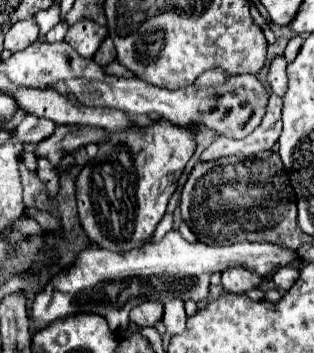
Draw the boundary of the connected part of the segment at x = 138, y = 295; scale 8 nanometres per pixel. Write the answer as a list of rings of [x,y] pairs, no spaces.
[[[171,230],[165,234],[165,238],[157,244],[149,244],[141,250],[131,250],[125,254],[117,254],[111,250],[101,248],[89,248],[83,250],[75,262],[73,268],[69,268],[65,274],[55,276],[43,292],[37,294],[31,316],[35,324],[47,326],[53,320],[79,314],[79,312],[91,312],[99,314],[107,320],[109,328],[113,332],[125,332],[129,326],[129,312],[133,306],[147,302],[147,300],[159,300],[167,302],[171,298],[183,298],[183,300],[195,300],[201,302],[209,294],[209,278],[213,272],[221,272],[229,266],[243,266],[251,272],[257,272],[261,278],[273,274],[275,268],[289,266],[297,260],[297,252],[283,248],[279,244],[269,242],[237,242],[231,246],[207,246],[201,242],[187,242],[181,238],[177,230]]]

